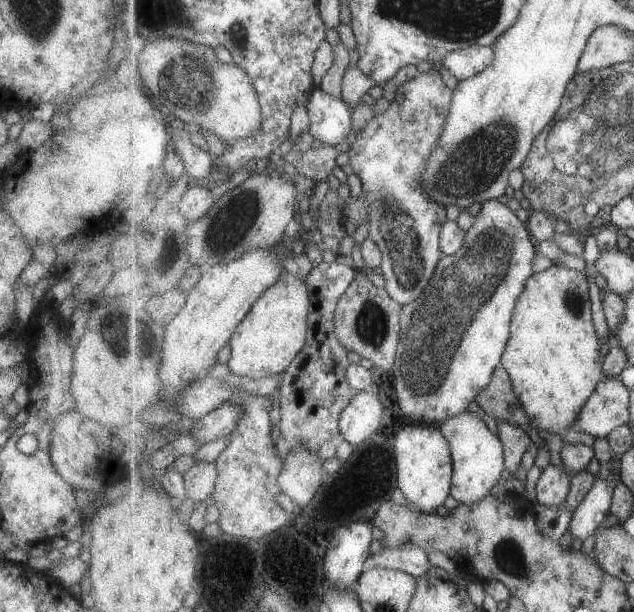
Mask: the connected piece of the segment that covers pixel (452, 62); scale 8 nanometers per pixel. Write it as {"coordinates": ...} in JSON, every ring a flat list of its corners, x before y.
{"coordinates":[[474,45,451,52,443,60,444,67,459,81,465,81,486,70,494,62,496,54,490,46]]}

